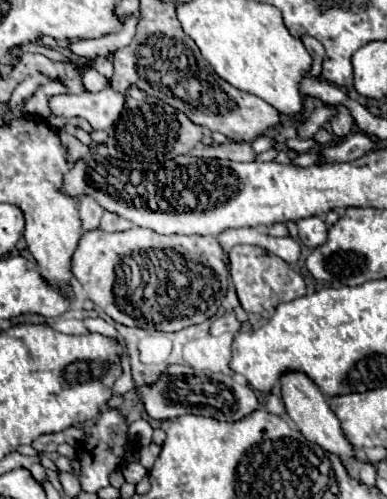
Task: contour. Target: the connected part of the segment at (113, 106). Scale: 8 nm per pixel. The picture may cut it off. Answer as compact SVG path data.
M105 87L99 93L81 93L81 95L53 95L49 107L53 115L59 117L83 117L91 123L93 129L105 131L123 111L125 97Z

